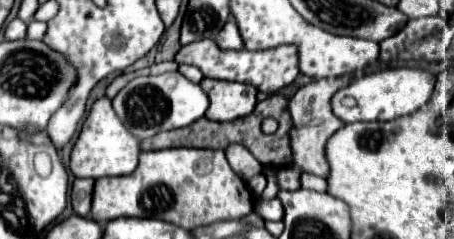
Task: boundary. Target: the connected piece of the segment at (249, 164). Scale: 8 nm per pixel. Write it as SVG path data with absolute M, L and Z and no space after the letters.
M239 144L229 146L225 154L227 154L227 160L229 160L233 172L235 172L239 178L243 178L245 182L251 180L253 176L261 174L261 170L263 170L261 164L251 156L251 152L249 152L247 148L239 146Z

